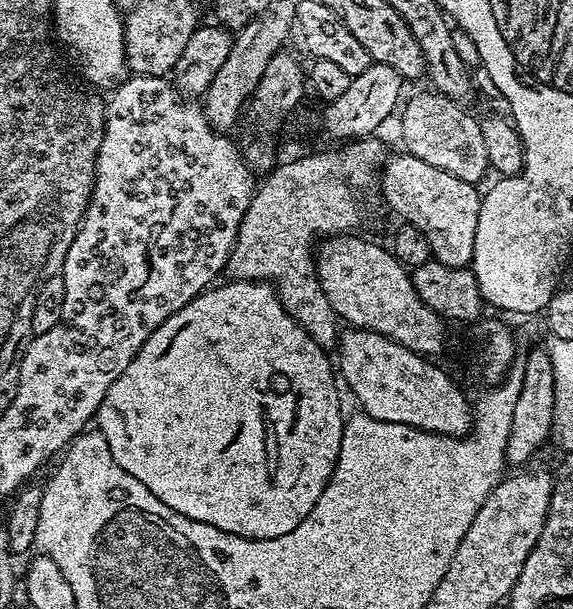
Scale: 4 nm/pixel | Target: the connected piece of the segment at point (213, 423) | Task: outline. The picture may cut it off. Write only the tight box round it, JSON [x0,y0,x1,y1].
[97,279,345,540]

